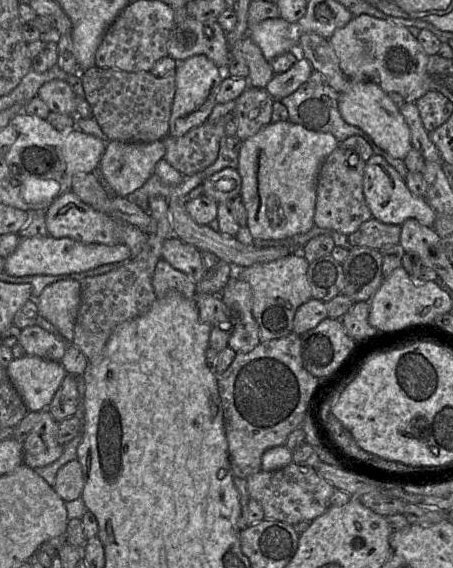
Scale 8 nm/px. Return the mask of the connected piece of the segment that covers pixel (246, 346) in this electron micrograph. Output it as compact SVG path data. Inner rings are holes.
M230 278L220 293L220 298L230 311L230 338L228 346L236 353L251 352L258 344L259 326L255 321L253 294L250 285L240 279Z

